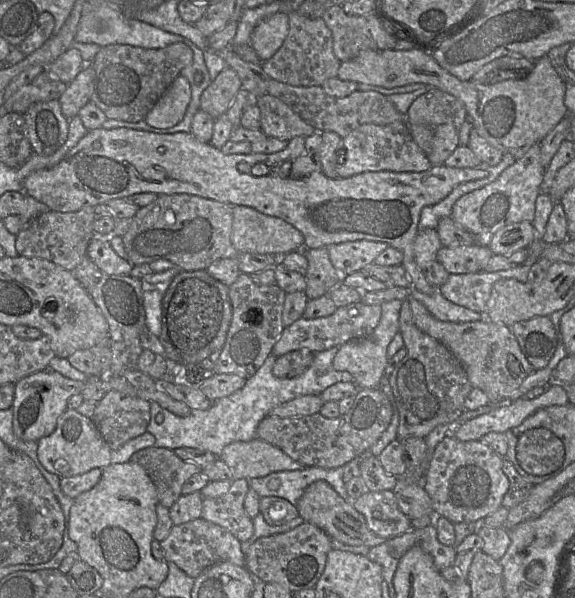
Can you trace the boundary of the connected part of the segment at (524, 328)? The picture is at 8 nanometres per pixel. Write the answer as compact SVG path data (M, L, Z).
M540 315L515 322L510 330L534 370L548 366L556 350L556 333L550 316Z

